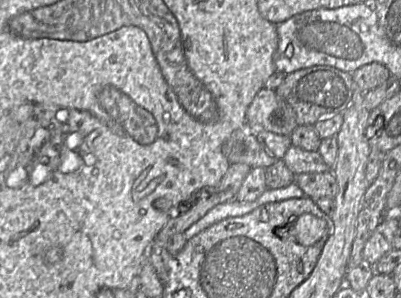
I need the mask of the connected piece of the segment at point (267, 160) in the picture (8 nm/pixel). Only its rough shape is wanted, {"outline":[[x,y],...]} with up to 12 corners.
{"outline":[[246,122],[226,140],[230,165],[266,168],[289,136]]}

